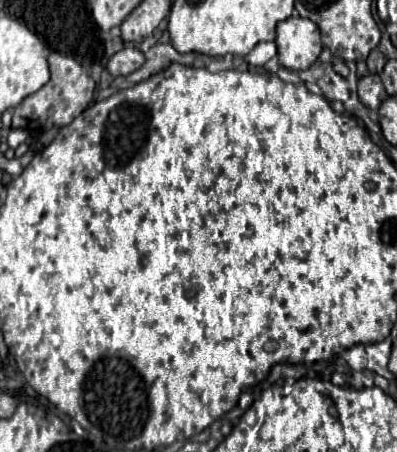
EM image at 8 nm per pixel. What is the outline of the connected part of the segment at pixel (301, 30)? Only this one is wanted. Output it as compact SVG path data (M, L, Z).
M291 16L277 24L275 44L279 64L295 72L311 68L323 50L317 24L299 16Z

